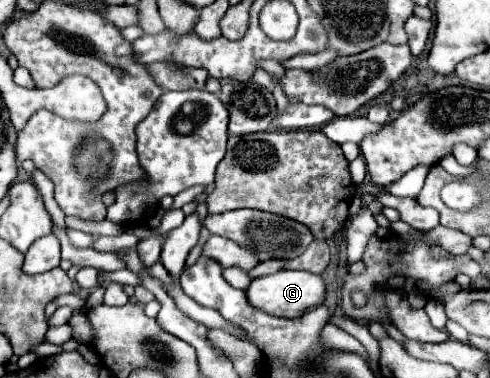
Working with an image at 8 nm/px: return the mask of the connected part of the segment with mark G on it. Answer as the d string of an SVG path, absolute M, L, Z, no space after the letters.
M280 270L270 276L254 278L250 282L250 286L246 288L246 298L254 308L258 308L270 316L298 318L308 308L324 302L324 282L318 274L310 274L310 272L302 272L302 270L300 272L298 270Z

